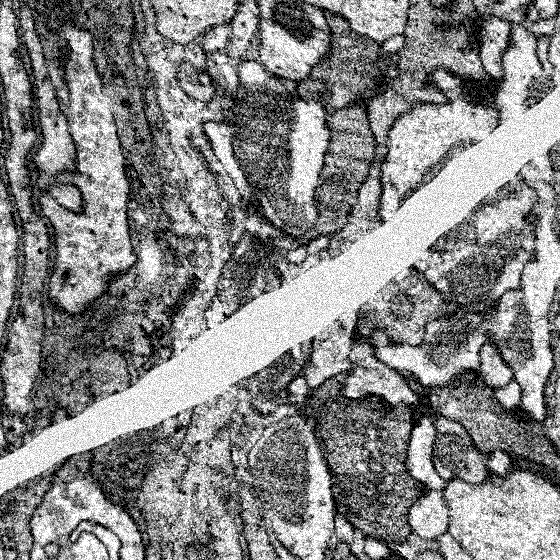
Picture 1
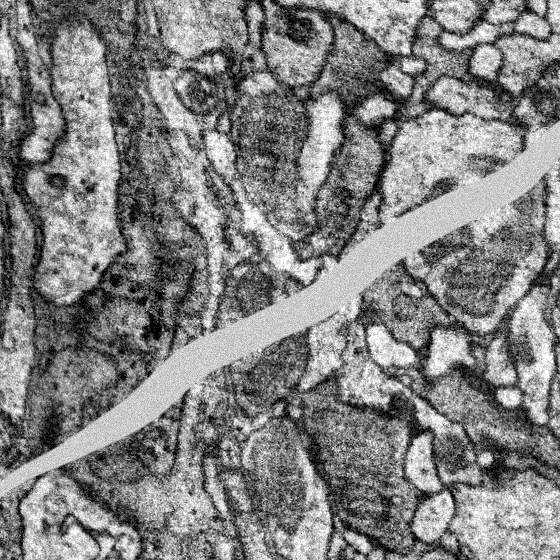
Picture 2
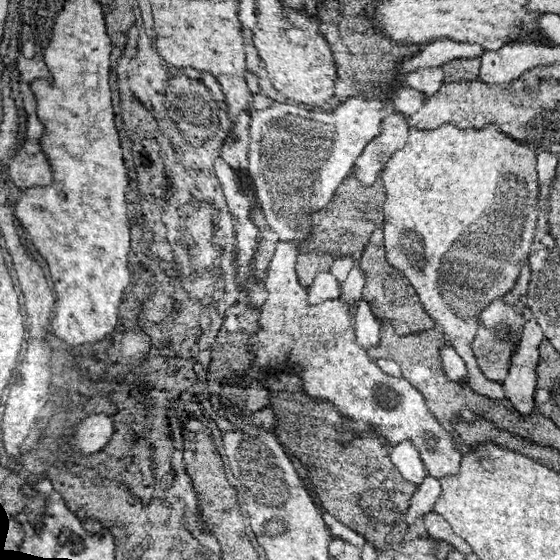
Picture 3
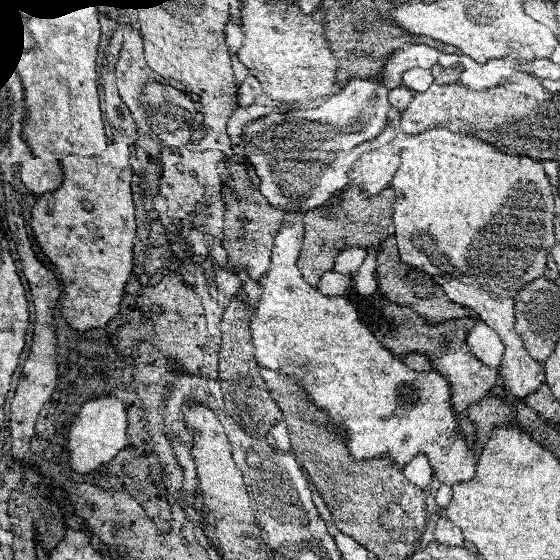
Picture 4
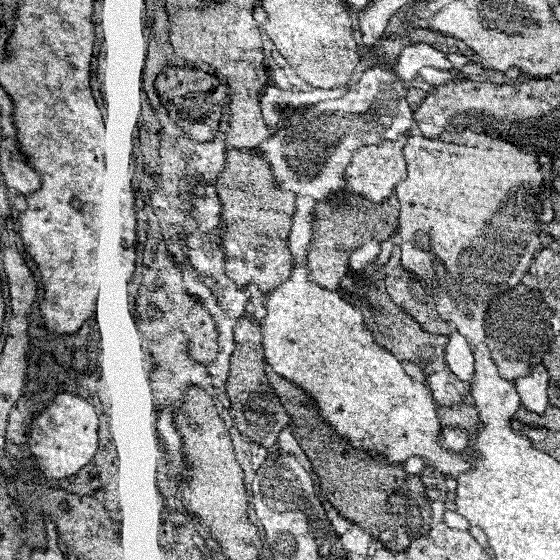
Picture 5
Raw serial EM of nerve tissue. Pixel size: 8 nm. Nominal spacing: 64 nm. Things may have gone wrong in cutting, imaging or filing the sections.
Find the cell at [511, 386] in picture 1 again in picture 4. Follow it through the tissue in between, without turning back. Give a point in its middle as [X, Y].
[473, 213]

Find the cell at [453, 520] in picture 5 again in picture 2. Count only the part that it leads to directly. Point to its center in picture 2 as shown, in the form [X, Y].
[449, 542]

